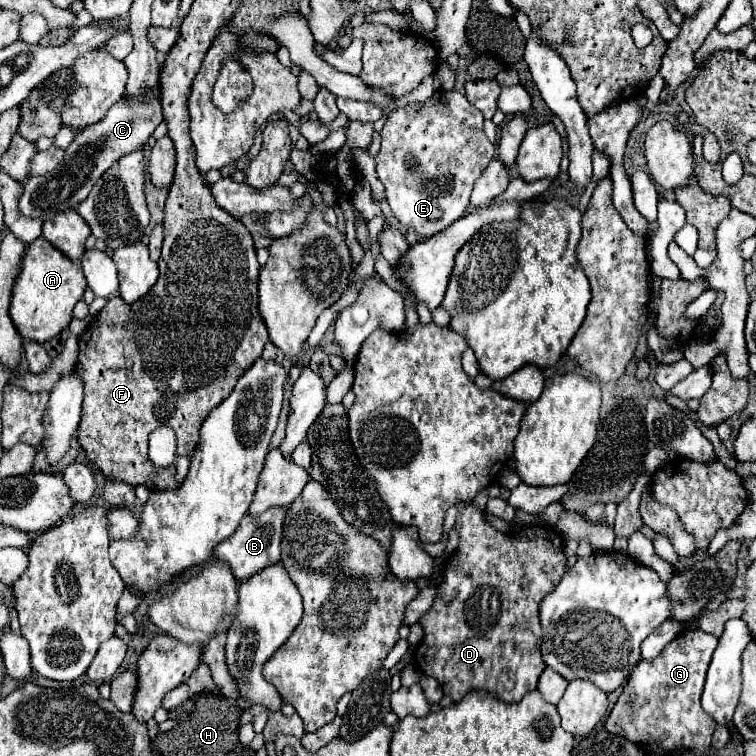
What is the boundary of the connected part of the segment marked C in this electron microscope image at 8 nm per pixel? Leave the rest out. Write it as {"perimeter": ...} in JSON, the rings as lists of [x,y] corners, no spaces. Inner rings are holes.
{"perimeter":[[[159,90],[147,92],[149,102],[135,98],[131,100],[119,100],[109,108],[109,112],[99,120],[97,124],[85,128],[73,144],[65,150],[63,160],[57,164],[57,168],[45,176],[31,176],[25,180],[25,192],[19,200],[19,210],[29,218],[41,218],[47,220],[49,216],[55,216],[57,212],[65,212],[69,208],[75,208],[81,200],[85,200],[97,182],[101,174],[125,152],[133,152],[141,148],[147,138],[153,134],[159,122],[163,122],[163,110],[161,110],[161,98]]]}

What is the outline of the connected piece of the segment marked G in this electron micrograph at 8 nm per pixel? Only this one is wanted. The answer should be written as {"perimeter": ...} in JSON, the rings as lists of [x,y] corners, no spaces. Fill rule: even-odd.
{"perimeter":[[[697,628],[681,632],[663,648],[661,656],[641,660],[633,668],[619,700],[605,720],[605,730],[621,734],[623,738],[633,740],[633,744],[637,742],[637,746],[647,752],[665,754],[679,748],[699,752],[709,750],[717,722],[701,708],[701,692],[715,648],[717,638]]]}

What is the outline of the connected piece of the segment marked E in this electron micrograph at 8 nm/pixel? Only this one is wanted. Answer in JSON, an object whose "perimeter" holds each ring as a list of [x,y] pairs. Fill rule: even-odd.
{"perimeter":[[[437,90],[425,102],[397,108],[387,116],[385,126],[379,134],[381,134],[381,148],[379,154],[375,156],[377,178],[385,186],[385,196],[395,218],[403,226],[417,230],[421,236],[433,236],[441,232],[465,214],[475,180],[481,176],[485,166],[495,156],[495,144],[491,144],[483,132],[481,112],[477,112],[477,108],[469,104],[465,94],[457,90],[451,92]]]}

